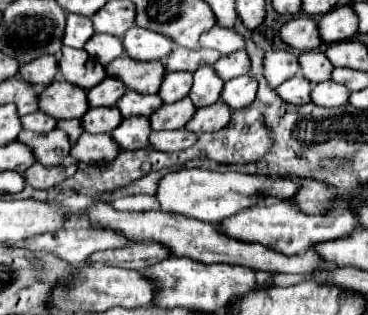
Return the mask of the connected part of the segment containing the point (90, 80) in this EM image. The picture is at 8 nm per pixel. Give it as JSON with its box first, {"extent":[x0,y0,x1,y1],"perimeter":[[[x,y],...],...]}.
{"extent":[58,46,106,90],"perimeter":[[[70,46],[62,48],[62,56],[58,58],[58,70],[66,82],[76,84],[84,90],[100,84],[106,78],[102,64],[92,60],[86,50],[76,50]]]}

